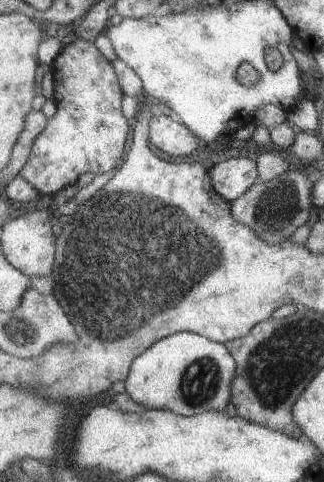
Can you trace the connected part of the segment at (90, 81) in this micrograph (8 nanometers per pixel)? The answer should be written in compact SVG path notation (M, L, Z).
M78 38L59 52L51 66L56 87L54 100L57 112L49 118L48 126L36 139L27 165L19 174L40 195L47 194L48 196L53 196L75 185L84 172L98 175L118 168L120 162L125 160L124 150L126 150L128 128L130 128L130 119L127 119L122 112L124 92L116 80L114 66L102 56L102 52L94 46L93 42Z

